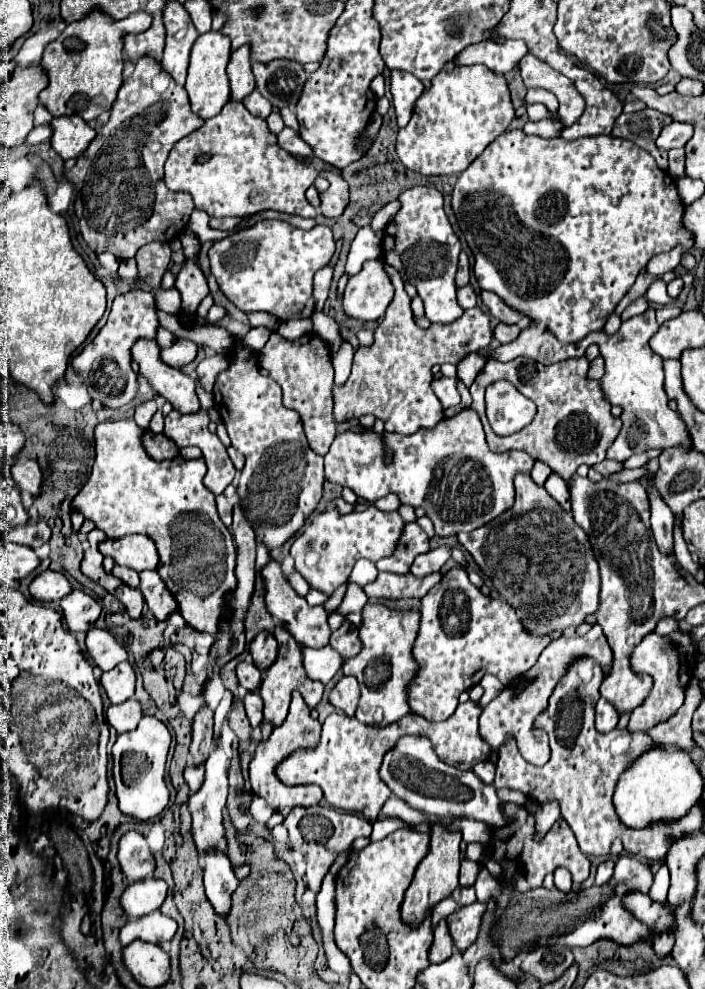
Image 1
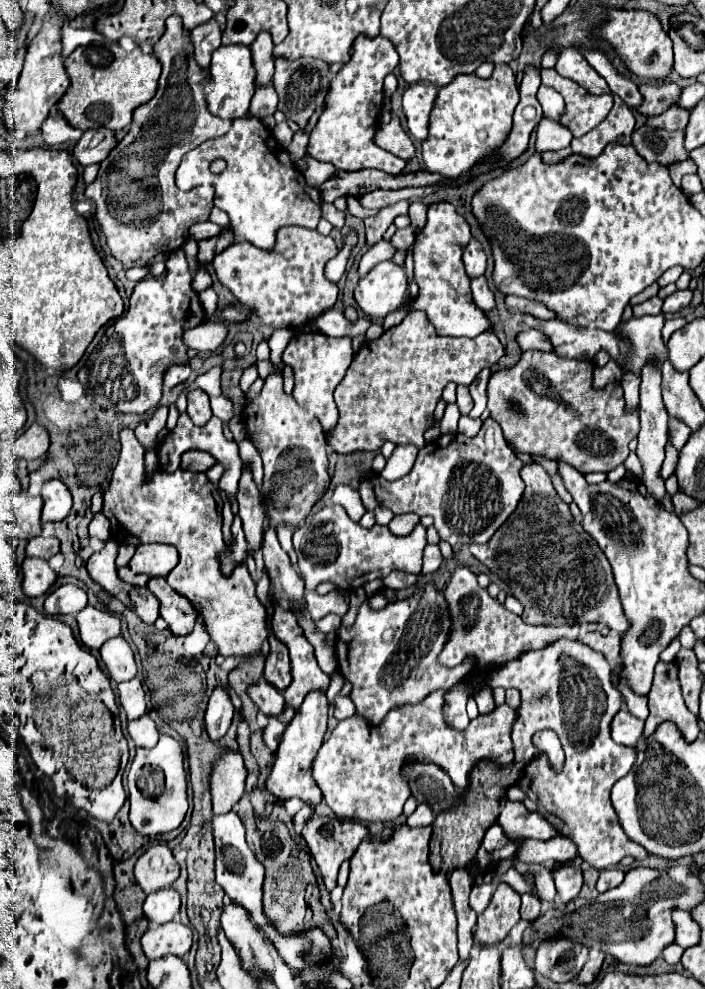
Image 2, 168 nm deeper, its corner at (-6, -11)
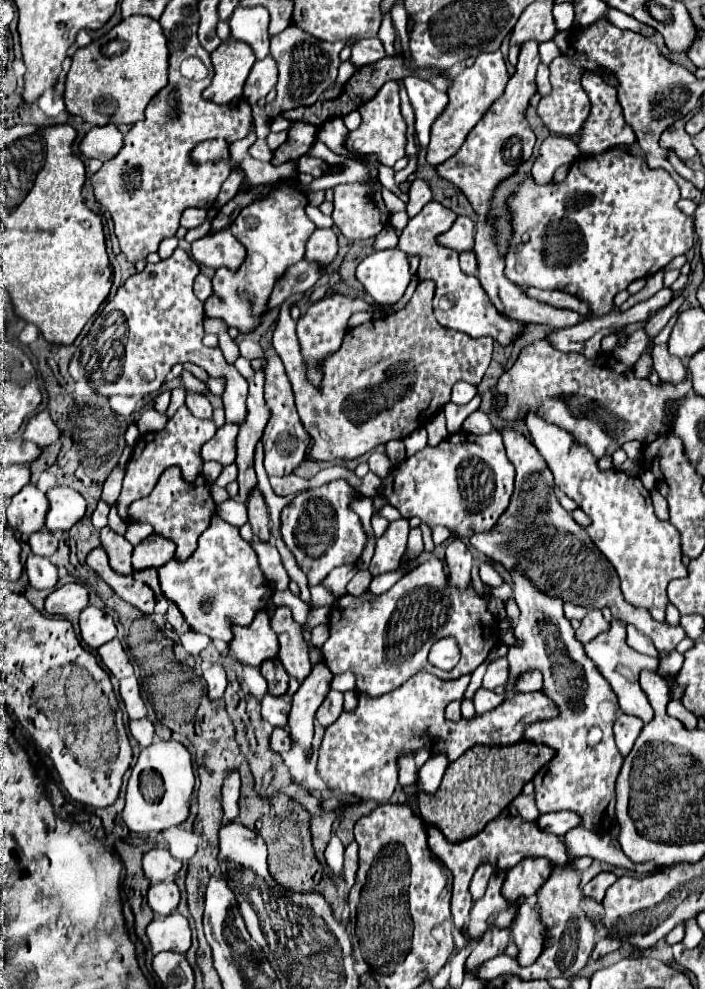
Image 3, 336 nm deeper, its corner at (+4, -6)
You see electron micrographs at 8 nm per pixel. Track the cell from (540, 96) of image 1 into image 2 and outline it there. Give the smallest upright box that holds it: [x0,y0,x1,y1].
[538,86,564,120]

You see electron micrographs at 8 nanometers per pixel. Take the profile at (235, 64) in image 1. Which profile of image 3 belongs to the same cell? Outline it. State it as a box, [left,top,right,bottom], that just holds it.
[228,7,270,61]

